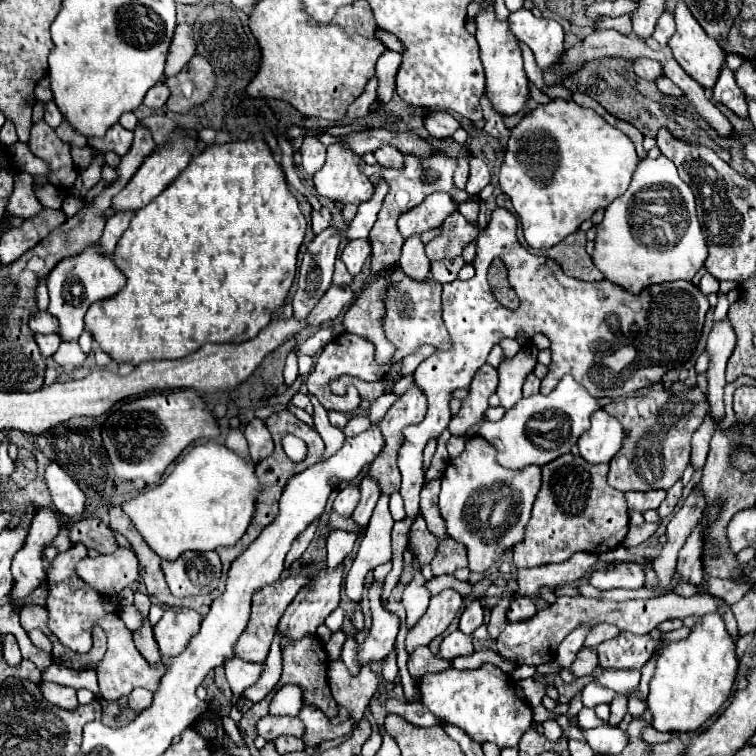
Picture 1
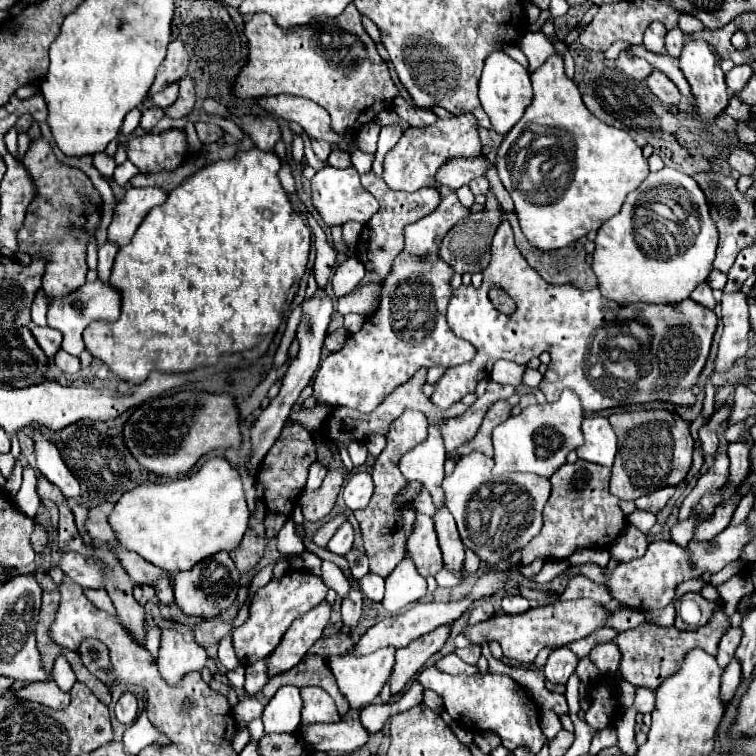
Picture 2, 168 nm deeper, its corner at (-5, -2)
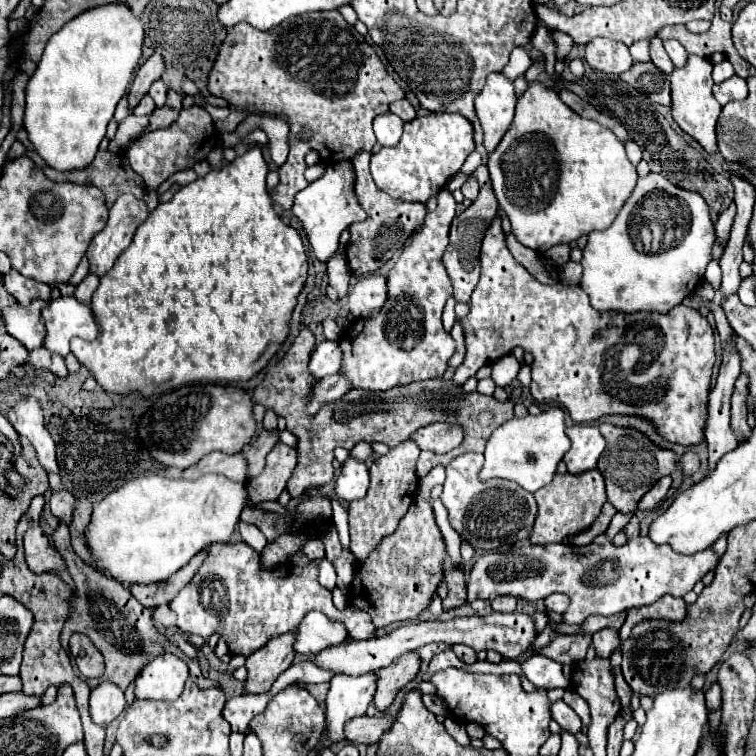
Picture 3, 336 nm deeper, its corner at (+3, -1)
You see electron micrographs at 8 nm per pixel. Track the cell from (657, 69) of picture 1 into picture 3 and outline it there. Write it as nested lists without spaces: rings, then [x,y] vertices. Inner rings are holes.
[[[596,37],[586,45],[586,63],[592,69],[616,75],[624,73],[626,69],[630,69],[630,65],[634,65],[630,51],[624,43],[604,37]]]

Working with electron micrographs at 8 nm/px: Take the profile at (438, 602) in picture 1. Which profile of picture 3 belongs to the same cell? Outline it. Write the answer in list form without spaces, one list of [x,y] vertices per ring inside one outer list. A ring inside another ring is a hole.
[[[416,651],[404,653],[386,669],[378,669],[378,689],[374,695],[376,709],[378,711],[388,709],[398,691],[416,677],[418,669],[420,669],[420,655]]]

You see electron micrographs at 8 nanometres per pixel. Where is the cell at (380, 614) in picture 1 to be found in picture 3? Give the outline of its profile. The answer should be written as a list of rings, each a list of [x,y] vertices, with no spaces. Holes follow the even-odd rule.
[[[376,671],[350,677],[346,673],[334,675],[330,681],[330,691],[326,697],[326,723],[328,723],[328,741],[324,747],[344,741],[344,723],[366,715],[368,705],[376,693]]]

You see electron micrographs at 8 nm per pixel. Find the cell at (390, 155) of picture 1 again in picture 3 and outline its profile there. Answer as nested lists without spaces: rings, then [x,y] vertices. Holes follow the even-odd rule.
[[[430,113],[428,117],[416,117],[410,123],[404,123],[404,133],[398,145],[394,147],[382,147],[376,155],[370,159],[370,173],[374,183],[386,191],[394,199],[404,201],[422,201],[426,203],[432,195],[436,195],[440,189],[444,189],[446,181],[456,175],[464,163],[464,159],[474,151],[474,127],[466,117],[460,113]]]

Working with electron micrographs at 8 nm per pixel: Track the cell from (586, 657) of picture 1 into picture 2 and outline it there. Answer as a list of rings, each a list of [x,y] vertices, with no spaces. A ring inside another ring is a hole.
[[[606,642],[606,644],[598,644],[592,652],[590,652],[590,660],[600,668],[602,674],[606,676],[614,676],[620,664],[620,650],[616,646],[616,642]]]

